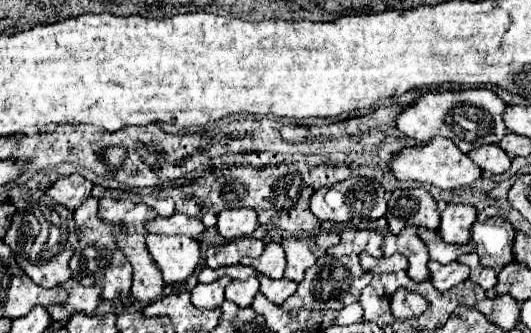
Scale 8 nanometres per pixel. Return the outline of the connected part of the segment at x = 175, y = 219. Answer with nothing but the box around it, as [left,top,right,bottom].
[146,213,204,239]

